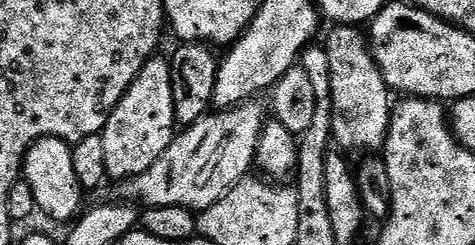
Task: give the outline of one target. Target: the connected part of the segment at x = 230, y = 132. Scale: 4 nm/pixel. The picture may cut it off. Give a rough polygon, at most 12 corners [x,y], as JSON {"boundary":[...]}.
{"boundary":[[260,101],[213,110],[136,179],[132,205],[205,211],[253,170]]}

